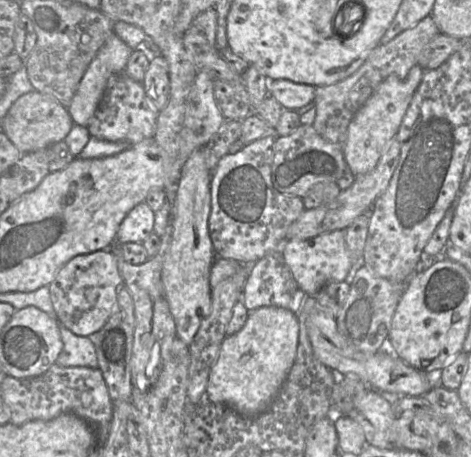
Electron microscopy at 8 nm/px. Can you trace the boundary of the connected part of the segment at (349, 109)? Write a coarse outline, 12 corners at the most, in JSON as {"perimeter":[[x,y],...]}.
{"perimeter":[[426,16],[360,68],[316,87],[312,124],[343,150],[358,109],[389,75],[405,79],[440,31]]}

